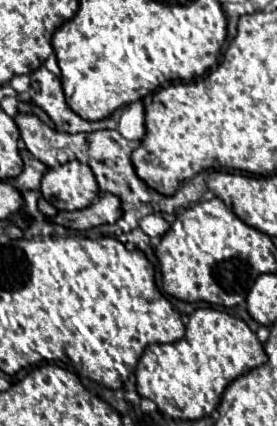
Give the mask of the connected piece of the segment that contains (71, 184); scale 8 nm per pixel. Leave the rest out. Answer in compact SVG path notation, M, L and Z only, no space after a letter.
M77 161L51 169L41 179L43 199L63 211L79 211L89 207L95 201L97 191L99 187L93 179L93 171Z

